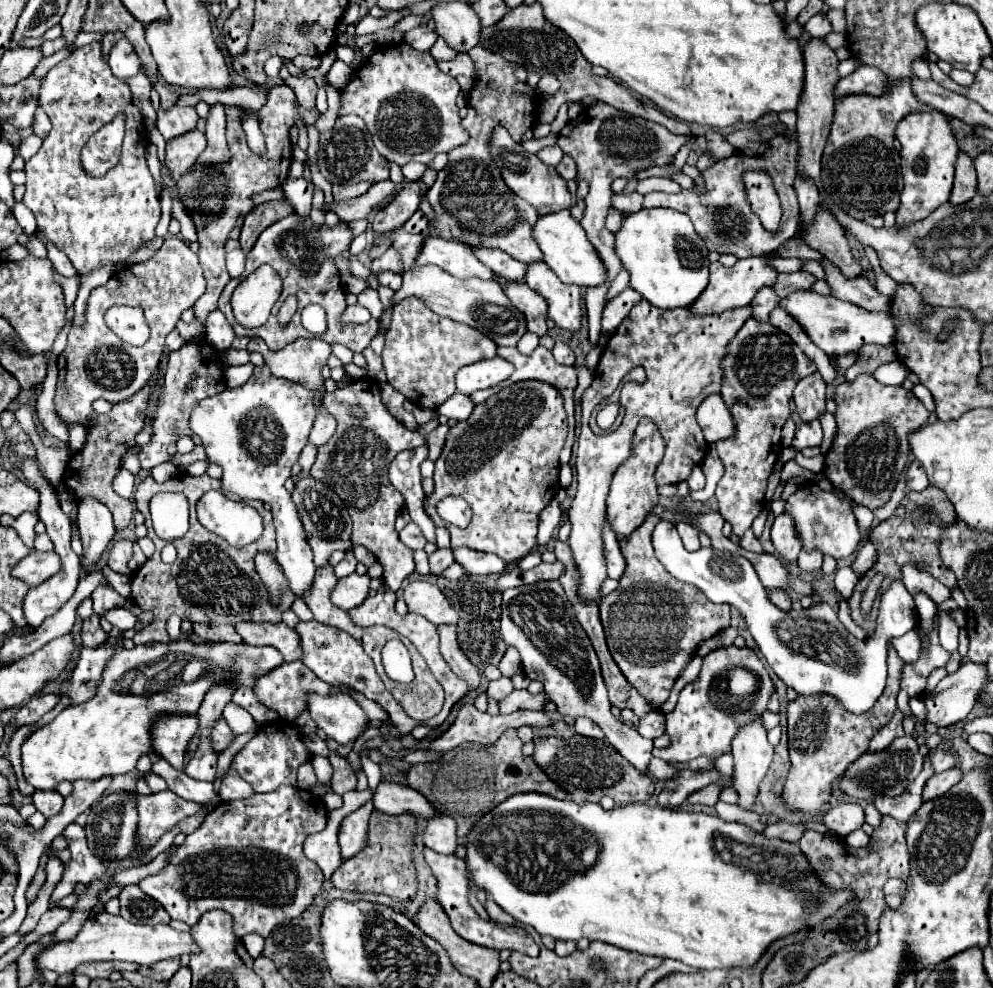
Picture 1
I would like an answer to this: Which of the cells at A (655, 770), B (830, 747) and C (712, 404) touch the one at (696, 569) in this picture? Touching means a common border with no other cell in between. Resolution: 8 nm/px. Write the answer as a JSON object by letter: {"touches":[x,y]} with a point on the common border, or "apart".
{"A":"apart","B":{"touches":[842,704]},"C":"apart"}

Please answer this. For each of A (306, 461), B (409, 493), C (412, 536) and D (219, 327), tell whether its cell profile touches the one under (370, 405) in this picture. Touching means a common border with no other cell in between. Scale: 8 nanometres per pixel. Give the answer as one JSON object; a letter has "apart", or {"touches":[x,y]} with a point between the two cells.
{"A":{"touches":[313,461]},"B":{"touches":[388,472]},"C":{"touches":[404,542]},"D":"apart"}

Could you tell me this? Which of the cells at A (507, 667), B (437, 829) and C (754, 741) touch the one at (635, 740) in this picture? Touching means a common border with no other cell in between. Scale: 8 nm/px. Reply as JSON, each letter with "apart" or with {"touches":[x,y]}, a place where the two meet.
{"A":{"touches":[519,656]},"B":"apart","C":"apart"}

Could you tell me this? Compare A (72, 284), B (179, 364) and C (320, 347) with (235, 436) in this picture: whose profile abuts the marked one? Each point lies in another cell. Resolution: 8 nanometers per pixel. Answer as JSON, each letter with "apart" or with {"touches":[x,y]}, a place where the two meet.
{"A":"apart","B":{"touches":[194,408]},"C":{"touches":[297,382]}}

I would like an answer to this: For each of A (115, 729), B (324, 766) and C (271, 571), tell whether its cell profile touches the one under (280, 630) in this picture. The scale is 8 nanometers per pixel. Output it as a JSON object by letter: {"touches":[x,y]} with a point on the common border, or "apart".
{"A":{"touches":[267,644]},"B":"apart","C":"apart"}

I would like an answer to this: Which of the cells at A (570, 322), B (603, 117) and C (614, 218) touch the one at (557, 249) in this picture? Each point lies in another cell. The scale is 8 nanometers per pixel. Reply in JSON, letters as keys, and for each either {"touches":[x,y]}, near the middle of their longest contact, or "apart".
{"A":{"touches":[558,276]},"B":{"touches":[597,256]},"C":"apart"}

